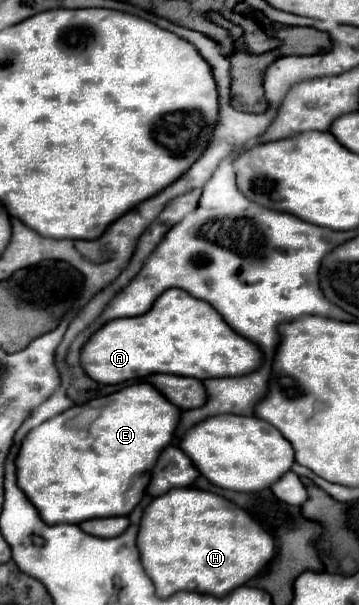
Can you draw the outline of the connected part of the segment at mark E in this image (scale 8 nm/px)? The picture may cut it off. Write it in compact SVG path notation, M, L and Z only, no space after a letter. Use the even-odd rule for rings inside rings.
M142 382L142 384L132 384L132 386L126 386L110 396L104 396L104 398L96 398L96 400L90 400L86 404L80 404L80 406L74 406L58 416L54 416L52 420L46 420L44 424L40 424L38 428L30 430L28 436L24 438L22 442L22 448L20 448L20 454L16 458L16 466L18 466L18 486L20 490L28 496L28 500L38 508L42 520L46 524L80 524L82 520L92 520L92 518L102 518L102 516L128 516L138 504L140 500L144 498L146 494L146 488L150 484L150 476L152 474L152 468L154 464L158 462L158 456L162 454L162 450L166 446L172 444L174 440L174 432L178 428L178 420L180 420L180 414L182 410L180 408L174 408L174 404L170 404L170 400L166 400L162 396L162 392L158 392L158 388L154 388L152 384L148 382Z

